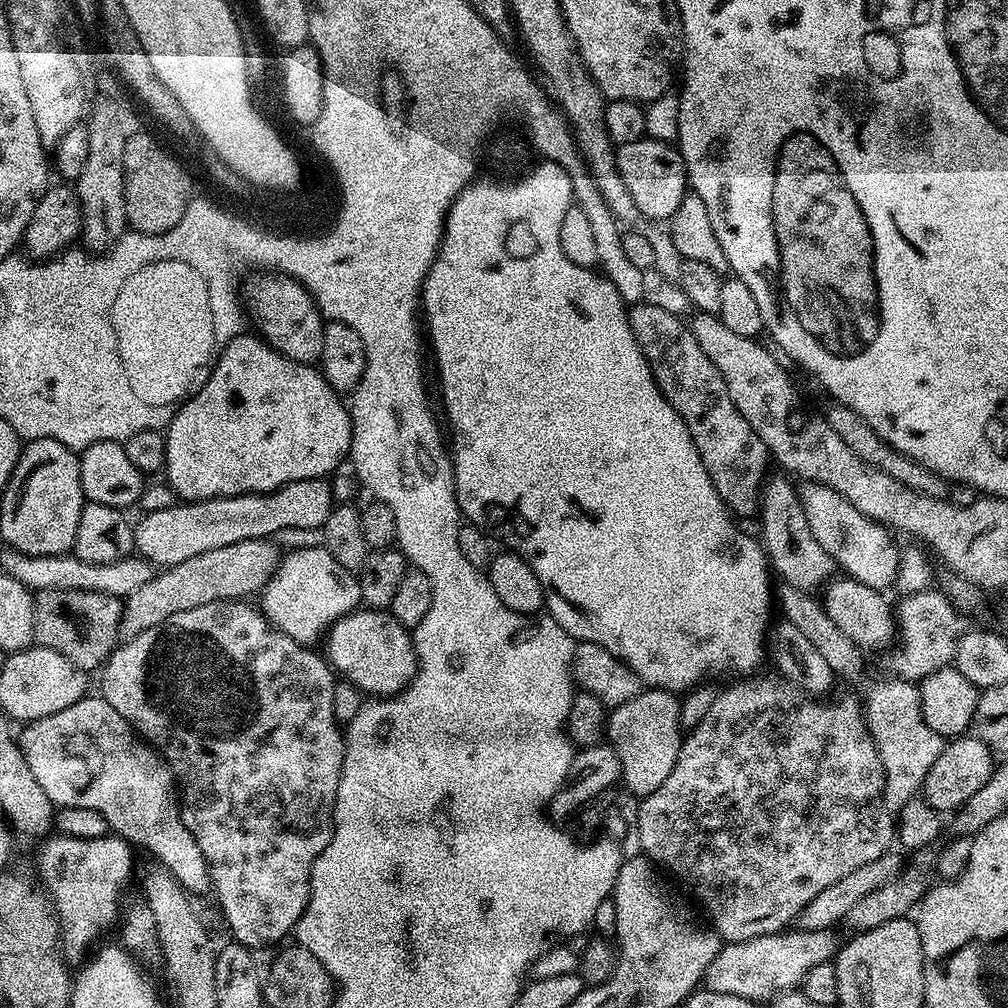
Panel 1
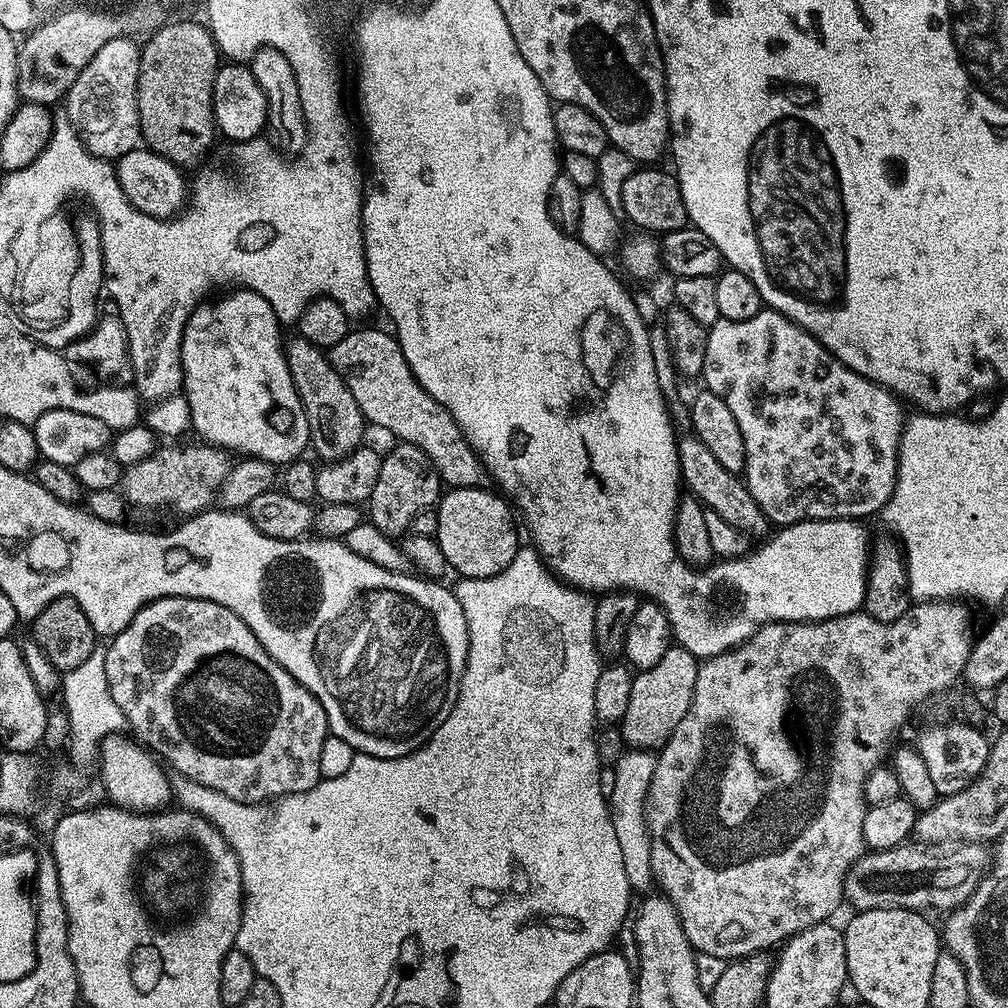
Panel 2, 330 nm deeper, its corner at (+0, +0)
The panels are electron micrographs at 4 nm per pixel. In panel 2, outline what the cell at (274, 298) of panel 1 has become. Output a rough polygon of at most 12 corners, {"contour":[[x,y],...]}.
{"contour":[[391,331],[327,349],[369,425],[428,455],[448,488],[488,488],[458,422]]}

